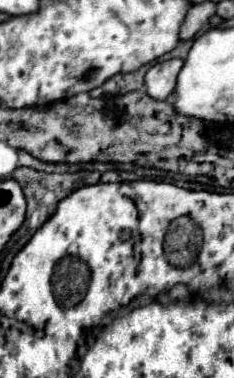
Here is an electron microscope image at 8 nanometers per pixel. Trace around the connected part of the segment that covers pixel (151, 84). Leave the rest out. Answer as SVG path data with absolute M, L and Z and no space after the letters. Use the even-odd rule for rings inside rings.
M170 59L152 65L144 77L146 93L152 99L166 99L176 87L176 75L182 69L182 65L184 65L182 59Z

